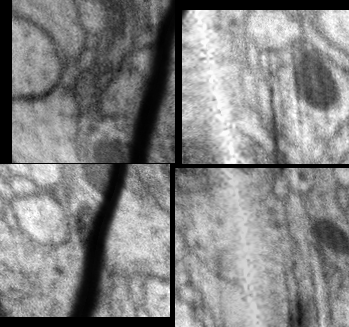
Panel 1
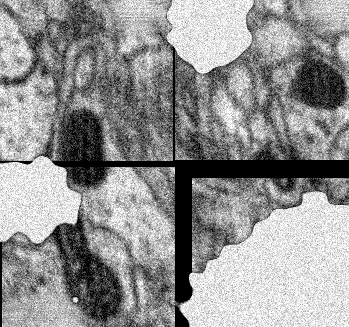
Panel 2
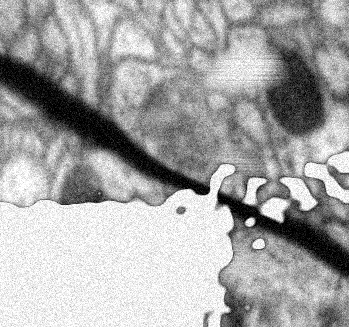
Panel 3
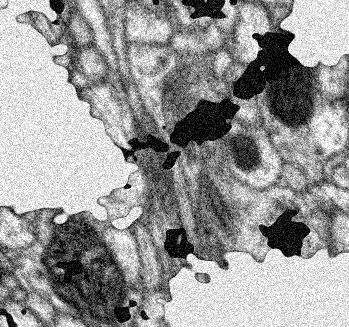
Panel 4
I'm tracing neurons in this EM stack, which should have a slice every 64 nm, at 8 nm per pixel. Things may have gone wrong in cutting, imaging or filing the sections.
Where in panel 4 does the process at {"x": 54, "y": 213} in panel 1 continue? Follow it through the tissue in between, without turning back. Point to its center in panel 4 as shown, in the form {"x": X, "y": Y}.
{"x": 12, "y": 232}

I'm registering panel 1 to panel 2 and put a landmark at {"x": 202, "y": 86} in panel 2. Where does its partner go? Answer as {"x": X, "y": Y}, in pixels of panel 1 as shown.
{"x": 191, "y": 97}

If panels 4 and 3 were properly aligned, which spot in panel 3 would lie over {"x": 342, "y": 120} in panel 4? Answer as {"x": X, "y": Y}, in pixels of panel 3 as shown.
{"x": 345, "y": 122}

